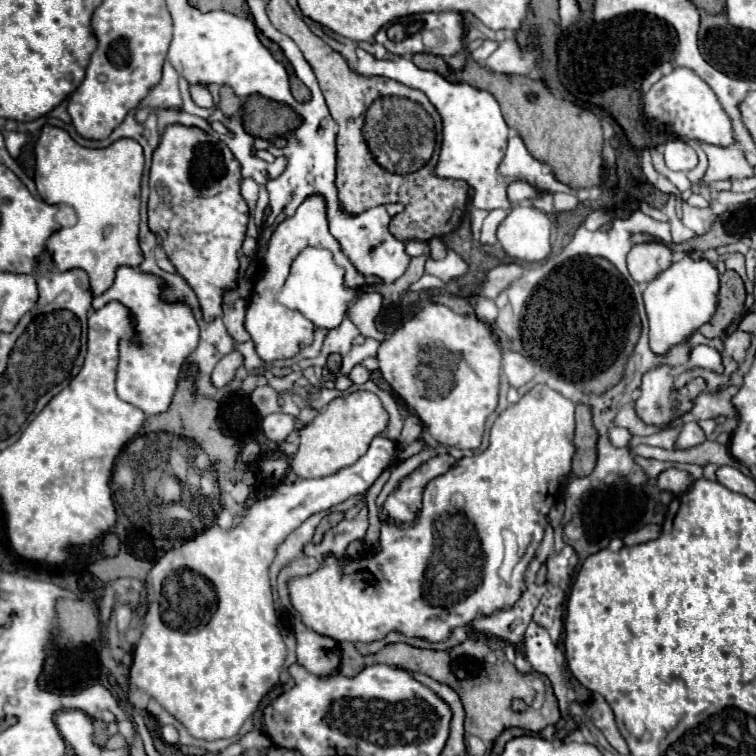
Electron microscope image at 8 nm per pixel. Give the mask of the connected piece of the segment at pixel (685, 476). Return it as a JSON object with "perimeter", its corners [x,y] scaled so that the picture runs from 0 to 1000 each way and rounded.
{"perimeter":[[[886,619],[886,622],[876,624],[873,632],[870,632],[870,646],[873,648],[884,648],[889,653],[907,651],[913,646],[913,640],[915,640],[913,627],[910,624],[902,624],[897,619]]]}

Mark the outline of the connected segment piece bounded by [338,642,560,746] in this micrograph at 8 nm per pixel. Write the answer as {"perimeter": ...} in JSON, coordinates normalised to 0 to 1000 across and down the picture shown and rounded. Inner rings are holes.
{"perimeter":[[[452,849],[450,852],[450,884],[447,884],[447,889],[455,894],[471,894],[479,884],[492,881],[492,878],[513,878],[521,884],[534,884],[540,889],[561,889],[563,894],[571,894],[574,899],[582,899],[585,905],[593,905],[595,910],[603,910],[603,915],[608,915],[608,926],[611,926],[614,942],[616,942],[614,968],[616,968],[616,974],[627,971],[627,974],[638,976],[638,981],[643,987],[651,987],[653,979],[669,963],[685,960],[685,963],[696,963],[701,968],[714,968],[725,958],[730,958],[730,955],[735,958],[741,952],[738,929],[730,918],[720,918],[720,929],[712,939],[704,934],[704,929],[712,918],[709,902],[714,899],[714,894],[685,892],[685,886],[672,876],[651,876],[648,878],[646,876],[648,865],[643,865],[643,868],[608,868],[608,860],[616,854],[622,854],[622,849],[614,849],[598,860],[590,860],[590,862],[571,862],[571,860],[553,860],[553,857],[545,857],[540,852],[516,852],[495,868],[479,868],[479,865],[474,865],[474,860],[468,857],[466,849]],[[680,923],[690,923],[696,929],[693,942],[677,939]]]}

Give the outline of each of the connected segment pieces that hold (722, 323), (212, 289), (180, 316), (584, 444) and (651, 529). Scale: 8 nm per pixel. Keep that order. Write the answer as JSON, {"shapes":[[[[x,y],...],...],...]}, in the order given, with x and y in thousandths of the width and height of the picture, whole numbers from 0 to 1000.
{"shapes":[[[[963,357],[952,368],[952,384],[955,384],[955,392],[952,392],[952,402],[950,402],[950,410],[947,410],[944,421],[926,434],[926,439],[934,447],[950,447],[950,444],[955,444],[958,437],[963,434],[963,429],[971,421],[976,421],[981,415],[981,410],[984,410],[987,384],[984,384],[981,368],[974,360]]],[[[238,164],[220,169],[217,180],[212,183],[212,193],[204,201],[198,222],[196,302],[212,315],[212,325],[217,328],[222,344],[230,349],[233,360],[257,384],[267,421],[272,426],[294,418],[294,386],[312,378],[315,331],[320,325],[328,296],[328,272],[317,257],[317,243],[317,217],[296,188],[265,169],[246,169]]],[[[161,352],[153,360],[151,376],[124,397],[127,407],[140,405],[148,397],[169,405],[180,418],[183,455],[157,455],[157,481],[153,496],[153,519],[164,529],[183,537],[193,550],[206,550],[222,542],[235,511],[238,489],[246,474],[262,458],[262,429],[254,410],[246,402],[220,402],[212,397],[214,370],[201,362],[188,362],[183,354]]],[[[762,537],[762,577],[759,590],[762,601],[757,608],[757,627],[762,632],[778,630],[788,614],[788,569],[780,556],[780,540],[778,537]]],[[[857,693],[857,696],[852,696],[852,698],[841,701],[841,704],[833,704],[833,706],[825,712],[825,720],[828,720],[828,722],[841,722],[841,720],[860,717],[860,714],[865,714],[865,712],[873,709],[873,701],[876,701],[876,698],[868,696],[868,693]]]]}

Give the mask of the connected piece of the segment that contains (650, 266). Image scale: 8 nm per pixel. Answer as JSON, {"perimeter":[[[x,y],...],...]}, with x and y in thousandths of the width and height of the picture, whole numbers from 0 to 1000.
{"perimeter":[[[876,320],[841,323],[831,333],[831,360],[844,376],[865,370],[873,360],[886,354],[889,333]]]}

